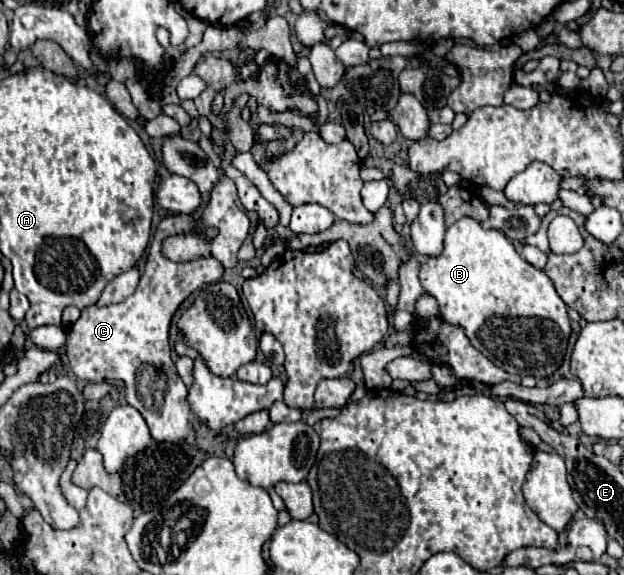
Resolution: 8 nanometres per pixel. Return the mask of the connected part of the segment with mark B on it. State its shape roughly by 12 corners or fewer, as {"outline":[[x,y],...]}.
{"outline":[[471,217],[421,265],[441,317],[497,367],[561,365],[567,307]]}

